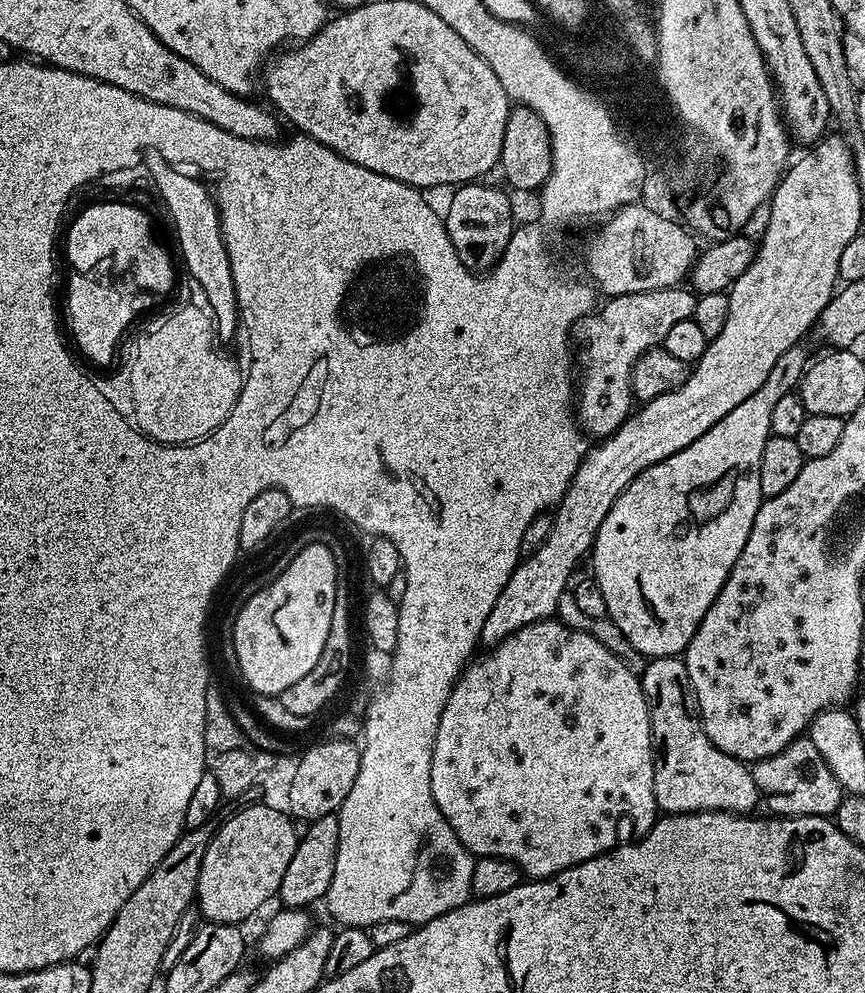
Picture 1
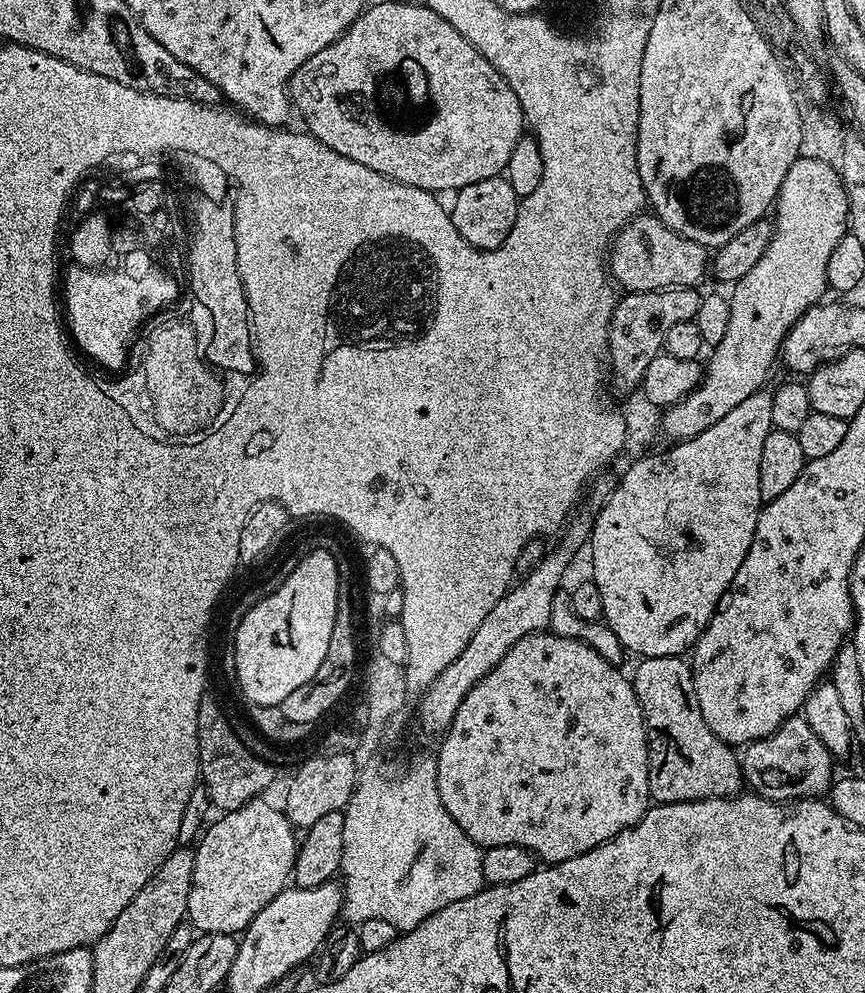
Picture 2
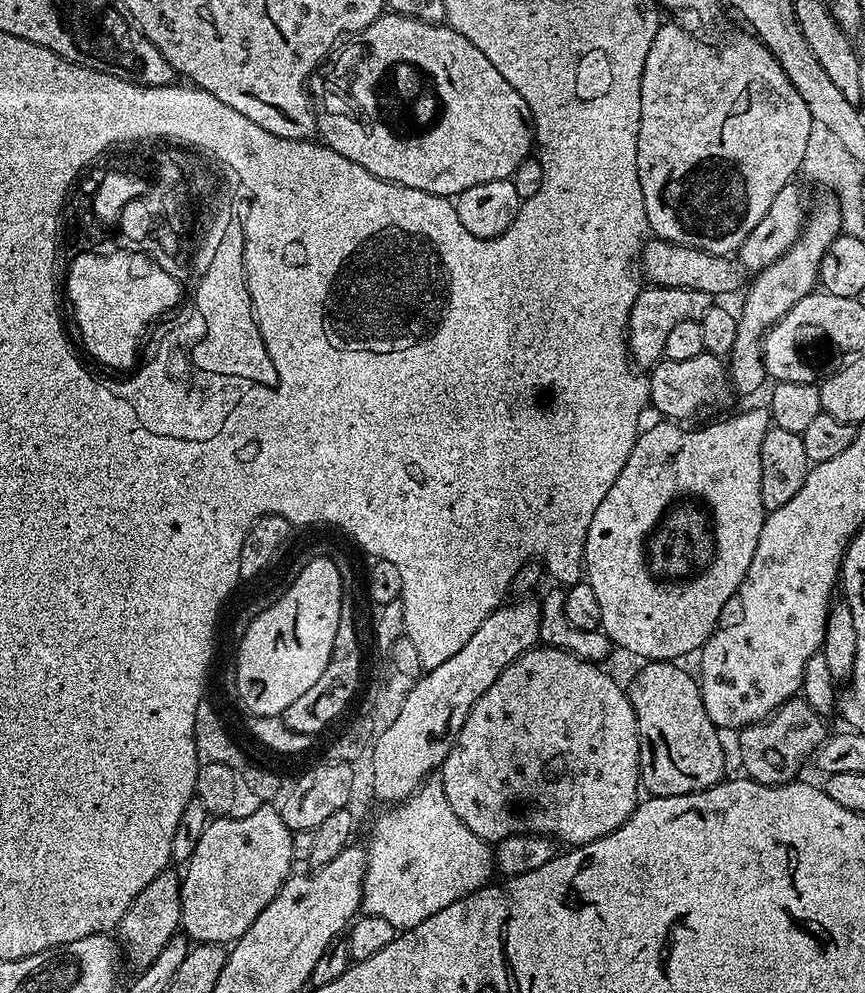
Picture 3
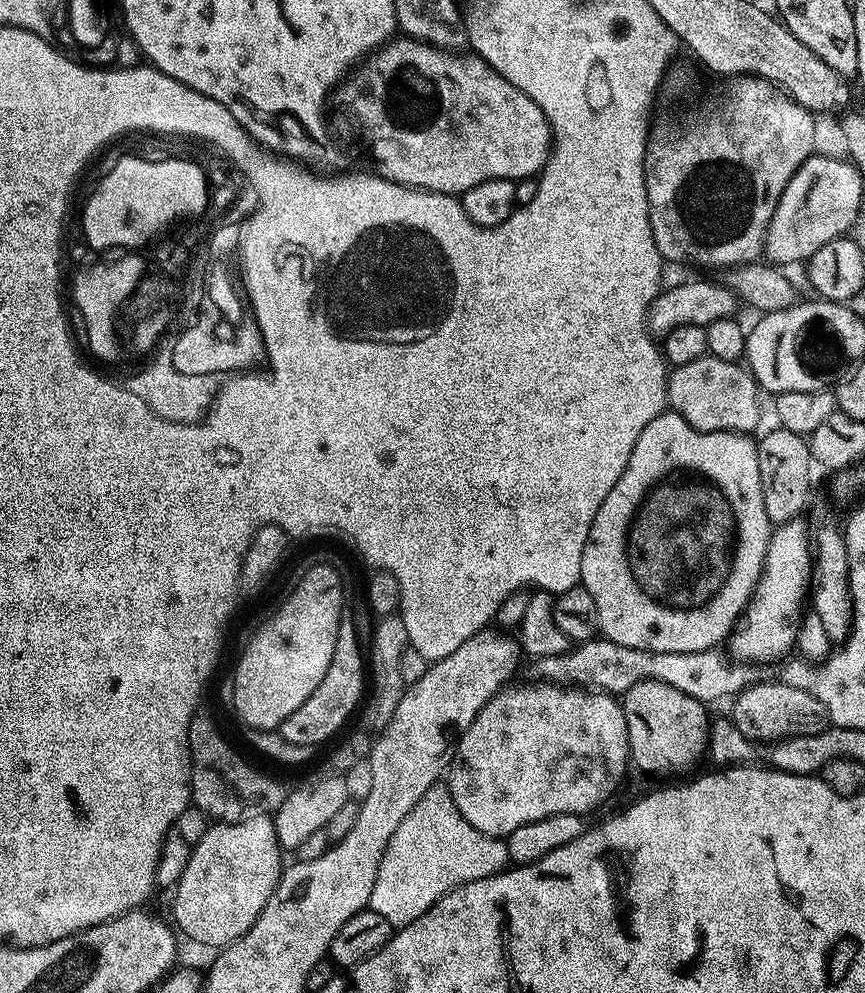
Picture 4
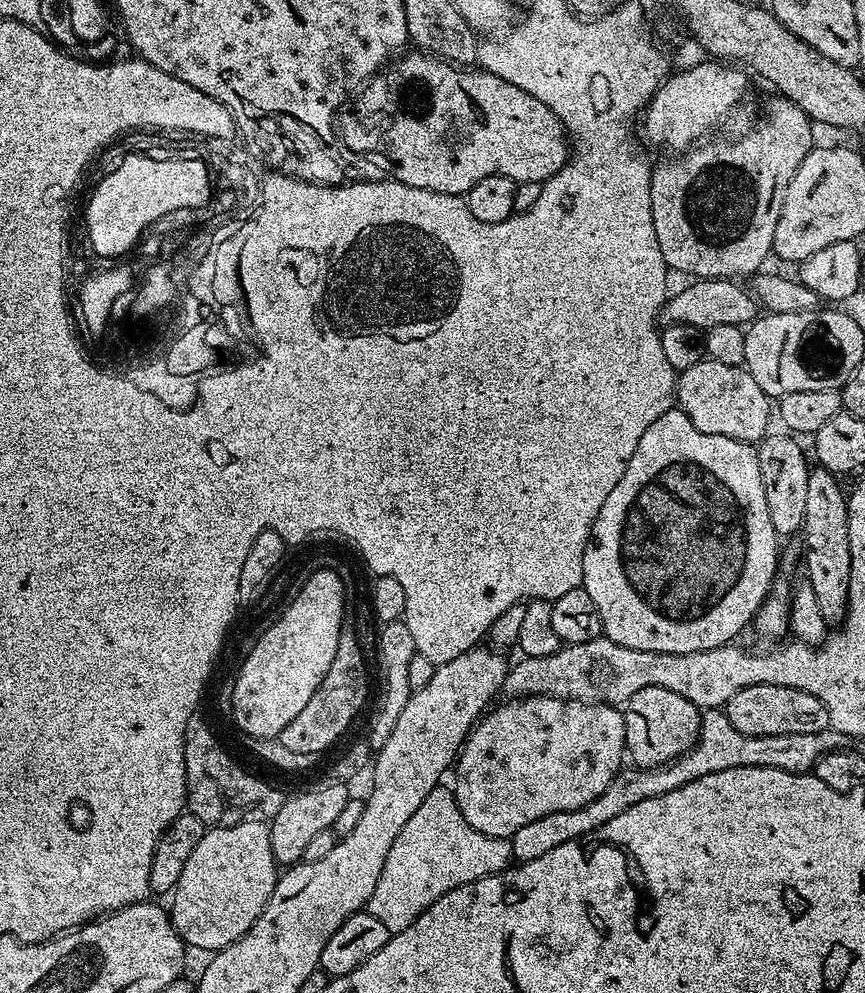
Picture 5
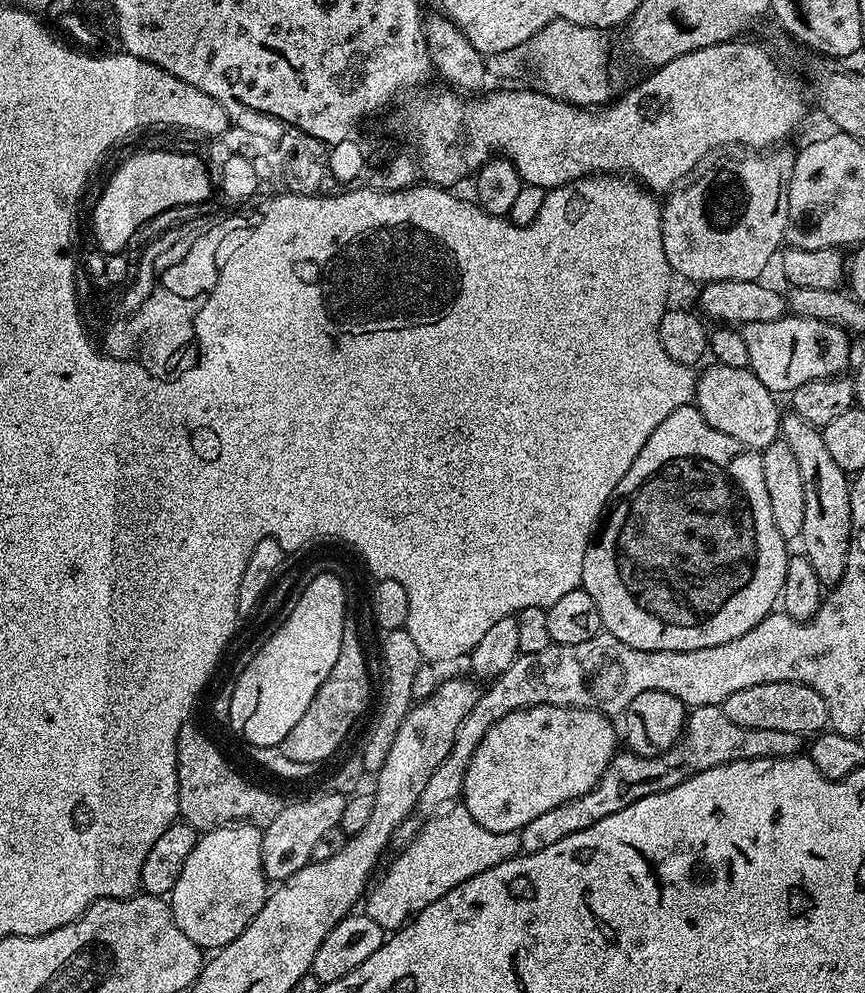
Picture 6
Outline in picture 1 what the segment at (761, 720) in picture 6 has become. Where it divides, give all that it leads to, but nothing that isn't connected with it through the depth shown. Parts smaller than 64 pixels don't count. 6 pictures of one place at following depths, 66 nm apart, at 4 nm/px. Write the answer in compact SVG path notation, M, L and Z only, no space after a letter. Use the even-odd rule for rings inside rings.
M797 738L778 754L751 765L754 786L758 786L763 803L768 803L768 812L778 816L827 816L835 817L838 806L845 798L838 778L826 766L818 746L807 738Z

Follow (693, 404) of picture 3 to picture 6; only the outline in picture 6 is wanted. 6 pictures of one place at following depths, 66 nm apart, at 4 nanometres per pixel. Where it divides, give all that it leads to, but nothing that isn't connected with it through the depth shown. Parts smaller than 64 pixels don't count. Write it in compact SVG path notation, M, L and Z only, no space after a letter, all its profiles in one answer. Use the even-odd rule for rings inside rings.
M709 363L705 372L696 378L694 403L702 418L713 428L734 438L745 448L763 450L781 435L782 408L776 405L777 397L748 368L722 366Z

